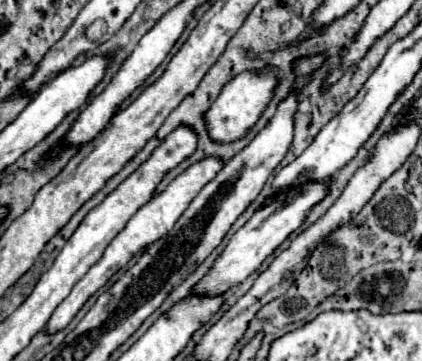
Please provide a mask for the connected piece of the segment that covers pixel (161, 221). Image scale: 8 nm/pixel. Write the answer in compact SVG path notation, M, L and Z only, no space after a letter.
M204 158L204 162L196 162L192 164L188 170L184 170L184 174L180 174L178 178L172 180L172 184L168 184L168 188L156 196L152 196L130 220L128 224L124 226L124 230L108 244L104 256L84 274L84 278L72 288L72 292L68 294L68 298L54 310L54 314L50 316L50 320L46 322L44 326L44 332L46 334L56 334L60 330L64 330L70 320L78 314L78 310L84 306L84 302L98 290L102 288L108 278L122 266L126 266L126 262L138 252L138 250L144 250L148 244L160 240L164 234L168 234L168 230L172 230L172 226L176 224L176 220L182 216L182 212L188 208L188 204L192 202L192 198L196 198L196 194L220 172L222 164L218 158Z

